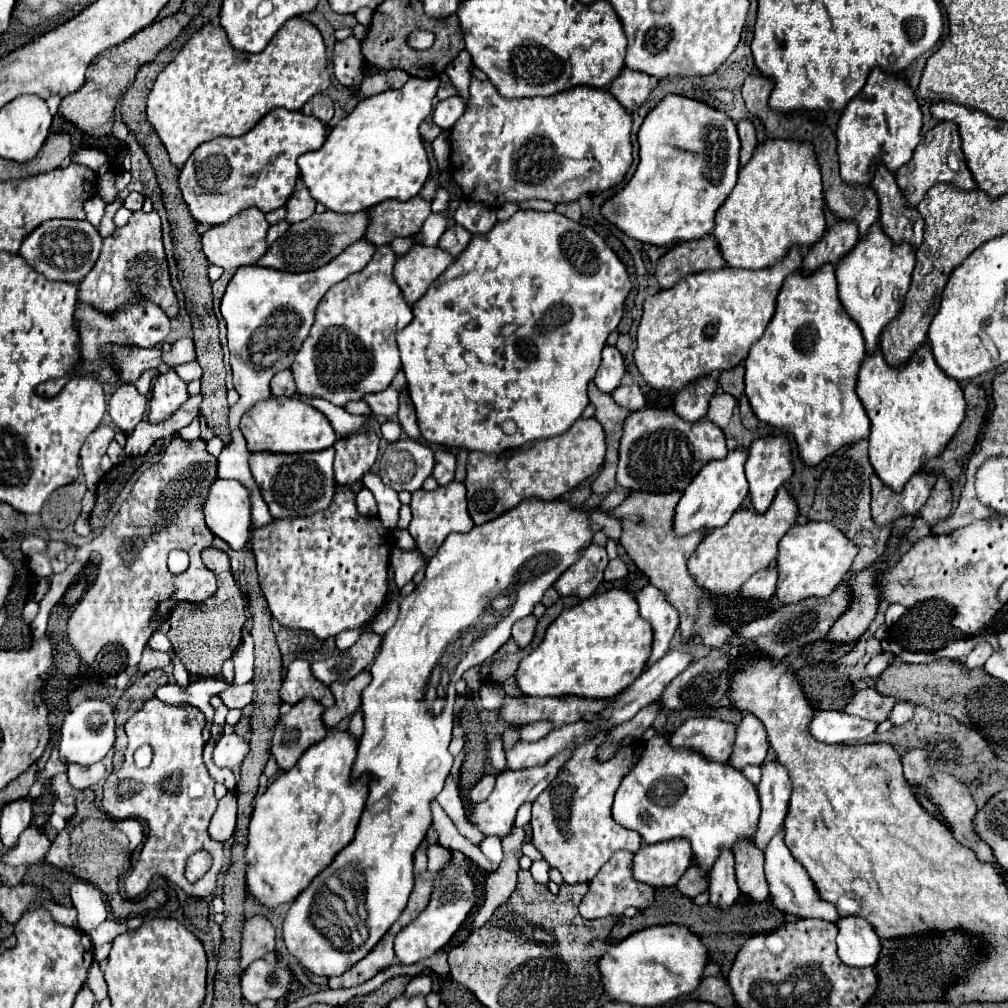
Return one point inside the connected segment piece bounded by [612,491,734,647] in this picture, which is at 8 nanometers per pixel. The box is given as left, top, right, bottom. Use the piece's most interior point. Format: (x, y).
(661, 555)

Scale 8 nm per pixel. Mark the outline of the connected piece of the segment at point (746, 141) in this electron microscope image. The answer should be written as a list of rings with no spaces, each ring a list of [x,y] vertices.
[[[740,121],[738,123],[738,135],[740,135],[740,143],[742,143],[742,149],[740,149],[740,167],[744,167],[750,161],[756,145],[758,145],[754,125],[750,121]]]

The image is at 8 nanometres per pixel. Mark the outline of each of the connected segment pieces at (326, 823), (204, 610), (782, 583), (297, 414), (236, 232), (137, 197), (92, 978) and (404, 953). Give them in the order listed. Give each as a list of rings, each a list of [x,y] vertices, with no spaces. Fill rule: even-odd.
[[[328,729],[328,735],[316,745],[308,747],[294,769],[276,777],[268,789],[256,797],[252,819],[248,825],[248,847],[246,847],[246,883],[250,893],[266,907],[278,907],[300,895],[310,881],[326,869],[336,853],[340,853],[352,839],[360,821],[360,815],[368,801],[368,779],[352,779],[352,767],[358,753],[358,737],[348,729]]]
[[[208,547],[202,551],[202,561],[216,575],[218,589],[208,601],[200,605],[192,605],[184,601],[176,603],[170,617],[172,625],[168,631],[168,639],[174,647],[176,657],[184,663],[188,673],[202,675],[202,677],[218,677],[222,671],[222,663],[230,659],[236,647],[240,645],[240,639],[242,639],[240,631],[246,621],[246,595],[236,583],[230,569],[230,559],[224,551]]]
[[[796,523],[778,543],[776,599],[780,603],[798,603],[806,597],[828,597],[832,589],[844,581],[856,553],[856,545],[830,523]]]
[[[270,397],[268,401],[256,403],[240,421],[240,431],[248,443],[248,451],[272,451],[272,453],[304,453],[304,451],[322,451],[336,443],[336,433],[330,421],[312,405],[296,401],[290,397]]]
[[[256,207],[246,209],[244,213],[240,213],[240,217],[232,217],[232,221],[228,221],[224,225],[216,225],[208,233],[204,233],[202,251],[212,265],[220,265],[226,271],[230,271],[230,269],[234,271],[244,265],[256,265],[258,259],[268,251],[268,243],[266,243],[268,227],[270,227],[270,223],[266,221],[266,217],[260,209],[256,209]]]
[[[132,191],[128,193],[128,197],[124,199],[124,207],[130,209],[130,211],[140,211],[142,205],[144,205],[144,193],[138,193],[138,191]]]
[[[94,961],[94,963],[90,965],[86,985],[88,985],[88,987],[92,989],[92,993],[96,995],[96,1001],[102,1001],[102,999],[108,995],[106,981],[104,981],[104,975],[102,975],[102,969],[100,969],[100,963],[98,963],[98,961]]]
[[[448,863],[440,873],[442,873],[442,877],[434,887],[428,907],[396,935],[394,951],[396,951],[398,961],[404,965],[418,963],[420,959],[432,957],[436,951],[440,951],[452,939],[452,935],[460,929],[460,925],[466,921],[466,917],[470,915],[472,907],[478,901],[476,891],[474,891],[474,881],[470,875],[458,873],[452,867],[452,863]]]

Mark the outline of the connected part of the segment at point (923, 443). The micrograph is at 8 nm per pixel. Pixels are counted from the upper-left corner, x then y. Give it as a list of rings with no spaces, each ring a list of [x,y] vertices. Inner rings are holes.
[[[928,345],[920,347],[900,369],[888,367],[878,349],[876,355],[864,359],[856,389],[872,423],[868,437],[870,463],[880,481],[894,493],[900,493],[910,477],[918,473],[924,463],[940,457],[958,433],[966,413],[964,393],[956,381],[940,373]]]

